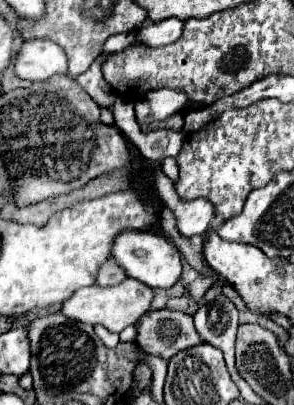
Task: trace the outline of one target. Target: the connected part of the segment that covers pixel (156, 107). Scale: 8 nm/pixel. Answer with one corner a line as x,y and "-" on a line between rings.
152,90
140,102
136,102
134,112
138,124
150,124
156,120
166,120
168,116
182,112
188,104
188,96
176,90

